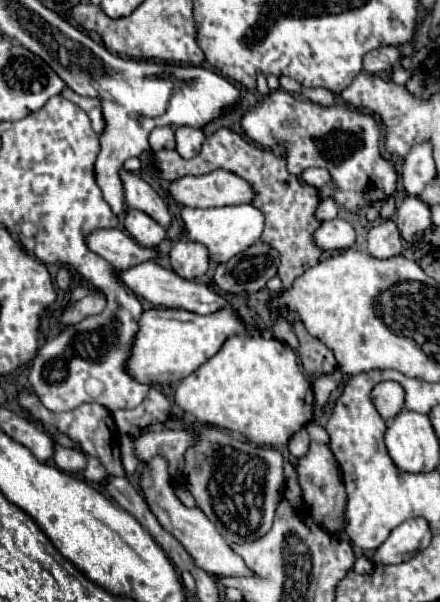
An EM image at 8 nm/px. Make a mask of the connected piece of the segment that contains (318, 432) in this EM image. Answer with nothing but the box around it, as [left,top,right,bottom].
[306,421,328,443]

